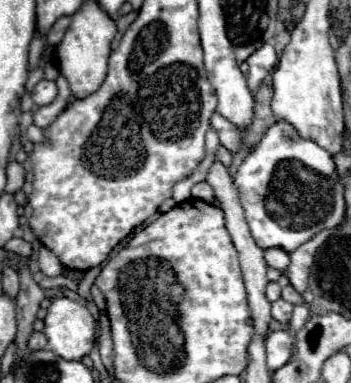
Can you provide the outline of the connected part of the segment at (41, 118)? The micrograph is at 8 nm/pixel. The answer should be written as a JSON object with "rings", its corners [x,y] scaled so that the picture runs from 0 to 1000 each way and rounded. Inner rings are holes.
{"rings":[[[171,191],[165,206],[160,206],[160,222],[165,222],[165,253],[142,269],[142,274],[125,274],[114,279],[103,295],[97,295],[97,326],[131,337],[194,274],[194,253],[199,253],[199,232],[194,232],[194,211],[188,201]]]}

